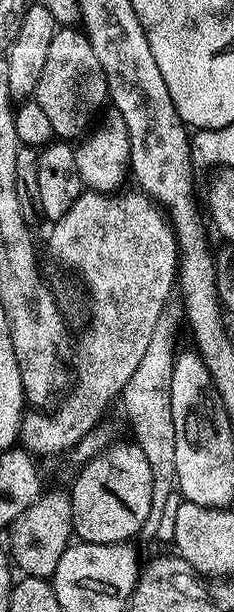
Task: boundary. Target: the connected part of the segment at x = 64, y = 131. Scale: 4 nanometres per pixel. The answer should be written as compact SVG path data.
M58 28L51 39L47 63L43 66L43 75L39 75L35 99L47 114L54 134L61 139L80 138L94 124L93 116L107 105L109 88L103 75L103 63L99 63L95 47L91 47L88 35L80 28Z

